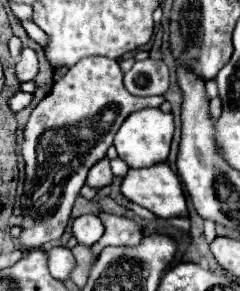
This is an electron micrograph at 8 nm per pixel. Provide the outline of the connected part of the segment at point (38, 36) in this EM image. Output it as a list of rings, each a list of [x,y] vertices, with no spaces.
[[[20,20],[20,22],[22,22],[24,30],[28,32],[28,36],[30,36],[34,42],[38,42],[38,44],[44,44],[44,42],[46,42],[46,34],[44,34],[32,20]]]

